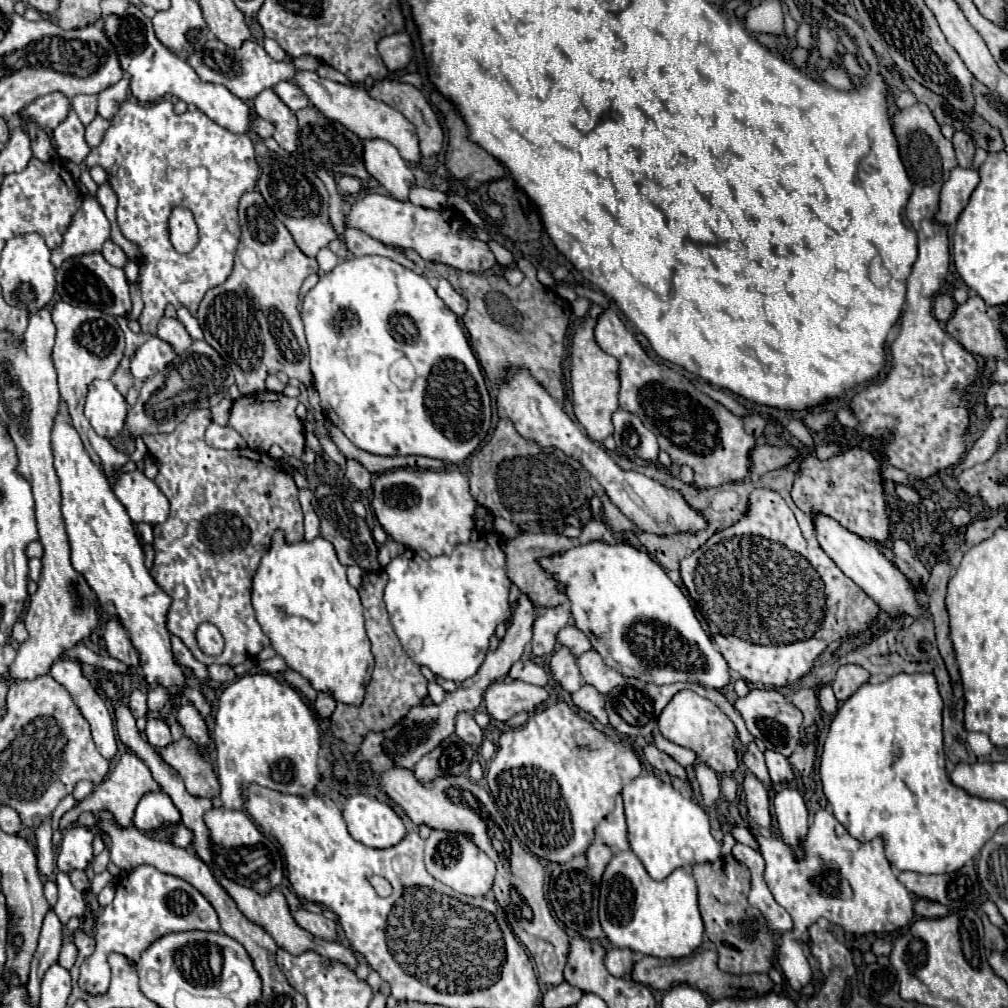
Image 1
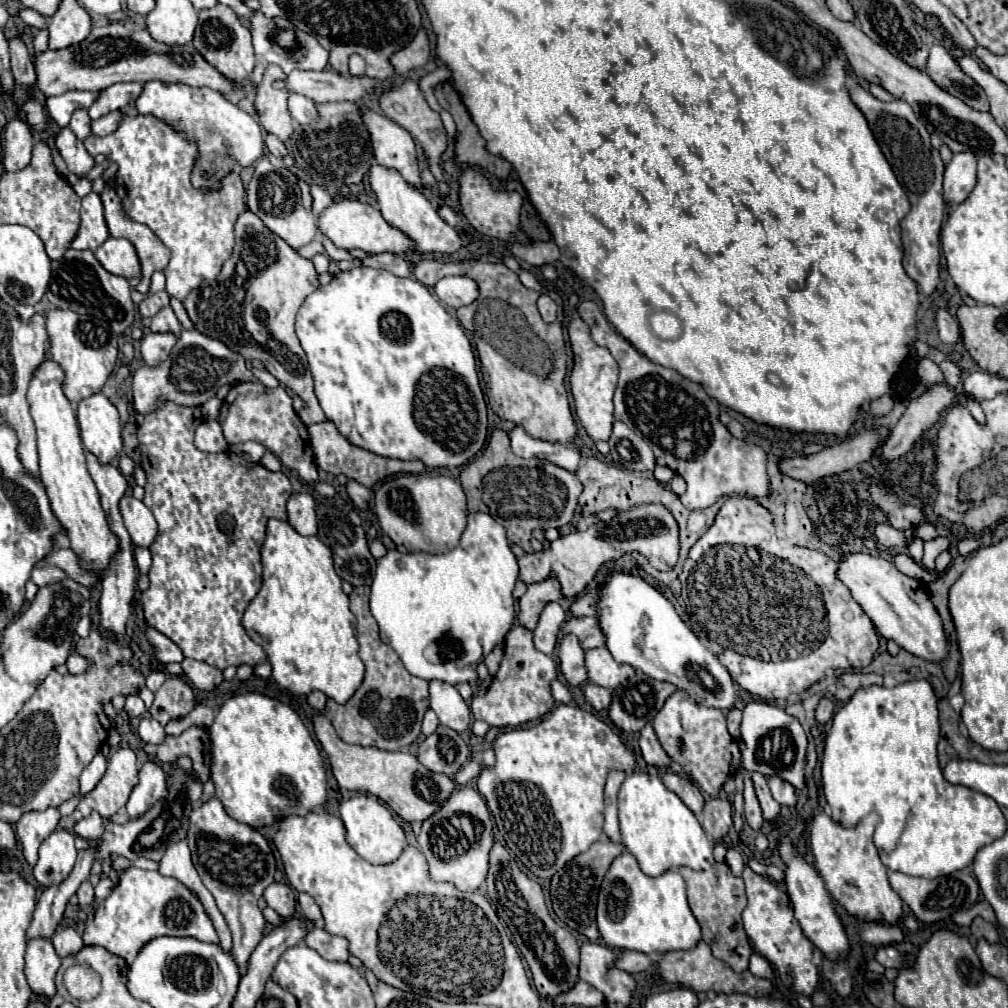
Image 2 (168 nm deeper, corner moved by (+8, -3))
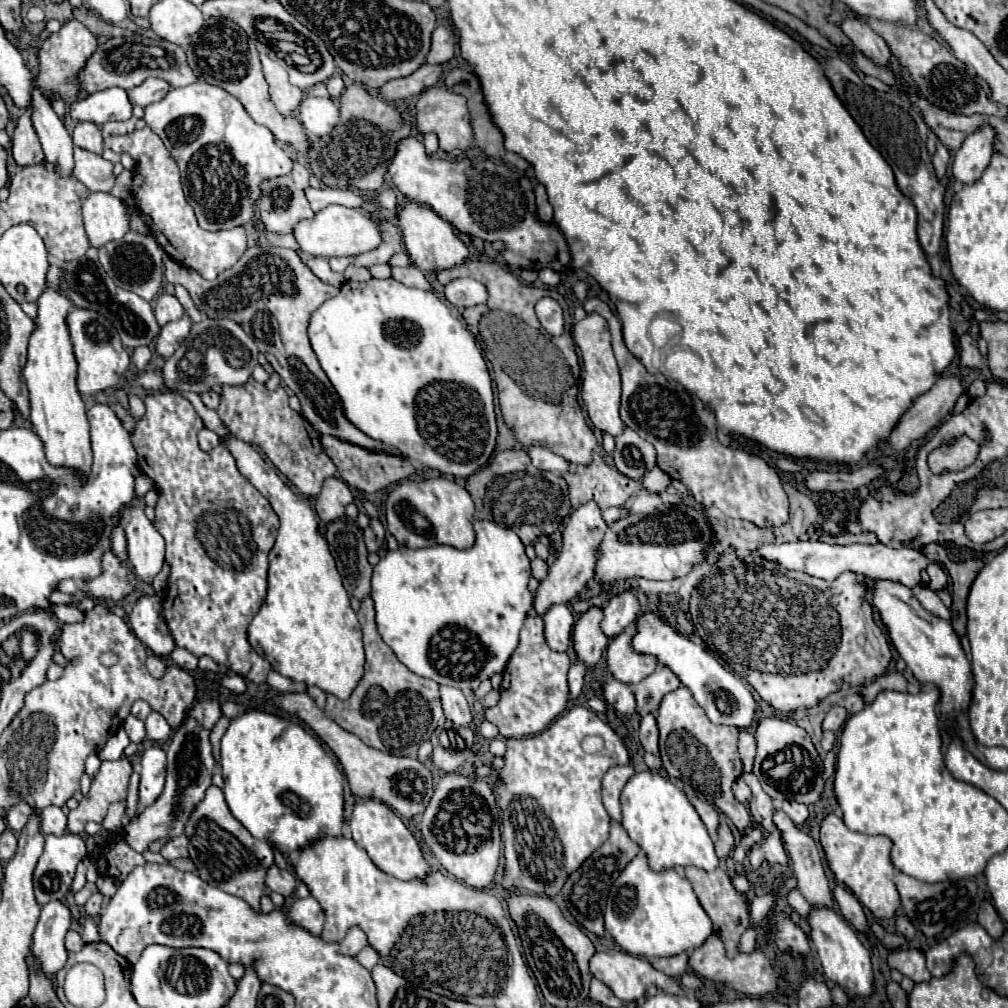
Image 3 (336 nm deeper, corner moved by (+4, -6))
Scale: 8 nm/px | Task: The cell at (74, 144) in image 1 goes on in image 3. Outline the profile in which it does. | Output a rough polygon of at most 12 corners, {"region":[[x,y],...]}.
{"region":[[75,148],[75,178],[89,192],[111,192],[113,164]]}

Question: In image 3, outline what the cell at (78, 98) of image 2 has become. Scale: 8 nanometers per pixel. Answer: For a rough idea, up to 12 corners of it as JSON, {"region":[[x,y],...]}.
{"region":[[107,88],[69,104],[97,126],[133,116],[127,90]]}

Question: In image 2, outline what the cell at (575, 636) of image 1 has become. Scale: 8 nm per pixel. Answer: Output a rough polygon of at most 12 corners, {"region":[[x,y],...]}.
{"region":[[571,617],[563,635],[577,635],[585,651],[605,645],[597,617]]}

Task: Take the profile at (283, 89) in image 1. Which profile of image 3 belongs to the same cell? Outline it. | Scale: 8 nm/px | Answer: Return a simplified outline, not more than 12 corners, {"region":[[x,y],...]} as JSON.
{"region":[[307,96],[301,122],[315,136],[331,134],[339,106]]}

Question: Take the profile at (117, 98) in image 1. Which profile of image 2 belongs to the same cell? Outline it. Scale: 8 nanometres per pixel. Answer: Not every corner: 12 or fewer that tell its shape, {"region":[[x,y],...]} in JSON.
{"region":[[115,83],[99,93],[89,117],[123,109],[143,83]]}

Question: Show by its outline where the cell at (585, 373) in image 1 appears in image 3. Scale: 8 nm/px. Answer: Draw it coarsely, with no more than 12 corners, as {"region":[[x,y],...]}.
{"region":[[605,318],[573,328],[583,402],[595,428],[619,436],[621,378]]}

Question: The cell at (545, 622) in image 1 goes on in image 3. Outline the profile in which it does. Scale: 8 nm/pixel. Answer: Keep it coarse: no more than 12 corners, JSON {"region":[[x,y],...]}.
{"region":[[555,604],[545,612],[551,650],[565,652],[571,640],[571,610]]}

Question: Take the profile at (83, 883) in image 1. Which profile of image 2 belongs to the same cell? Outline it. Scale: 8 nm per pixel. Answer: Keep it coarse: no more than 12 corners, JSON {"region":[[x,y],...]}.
{"region":[[83,881],[77,897],[81,907],[93,903],[93,885]]}

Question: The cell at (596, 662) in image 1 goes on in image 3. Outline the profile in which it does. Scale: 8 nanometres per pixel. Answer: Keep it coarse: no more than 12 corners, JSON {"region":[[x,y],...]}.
{"region":[[635,628],[607,646],[607,670],[635,686],[657,668],[657,658],[633,650]]}

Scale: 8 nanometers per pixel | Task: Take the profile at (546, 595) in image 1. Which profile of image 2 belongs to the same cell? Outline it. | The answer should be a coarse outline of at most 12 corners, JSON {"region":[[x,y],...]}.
{"region":[[659,503],[573,531],[517,559],[527,585],[551,575],[565,599],[639,551],[659,571],[677,563],[679,531]]}

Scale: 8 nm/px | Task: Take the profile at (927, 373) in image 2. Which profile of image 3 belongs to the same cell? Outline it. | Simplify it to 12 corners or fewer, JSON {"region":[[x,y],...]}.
{"region":[[961,336],[961,366],[983,368],[977,342]]}

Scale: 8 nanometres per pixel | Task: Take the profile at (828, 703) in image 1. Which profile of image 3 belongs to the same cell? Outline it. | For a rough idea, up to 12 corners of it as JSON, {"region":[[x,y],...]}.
{"region":[[833,706],[823,720],[823,730],[839,732],[847,710]]}

